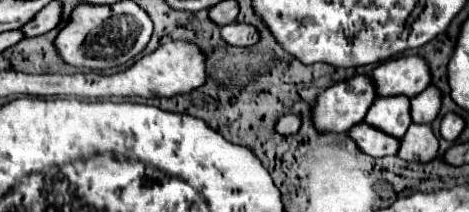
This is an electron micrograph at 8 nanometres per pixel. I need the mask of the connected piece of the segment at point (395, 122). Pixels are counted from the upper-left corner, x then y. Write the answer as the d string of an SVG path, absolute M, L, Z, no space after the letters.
M404 95L378 97L376 103L372 103L372 107L368 109L368 115L364 117L364 121L368 125L400 139L400 135L404 135L412 123L410 99Z

